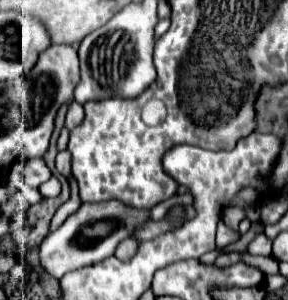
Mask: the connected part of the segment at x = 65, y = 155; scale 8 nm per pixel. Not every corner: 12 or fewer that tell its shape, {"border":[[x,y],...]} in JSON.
{"border":[[69,150],[57,154],[57,170],[63,176],[71,174]]}

